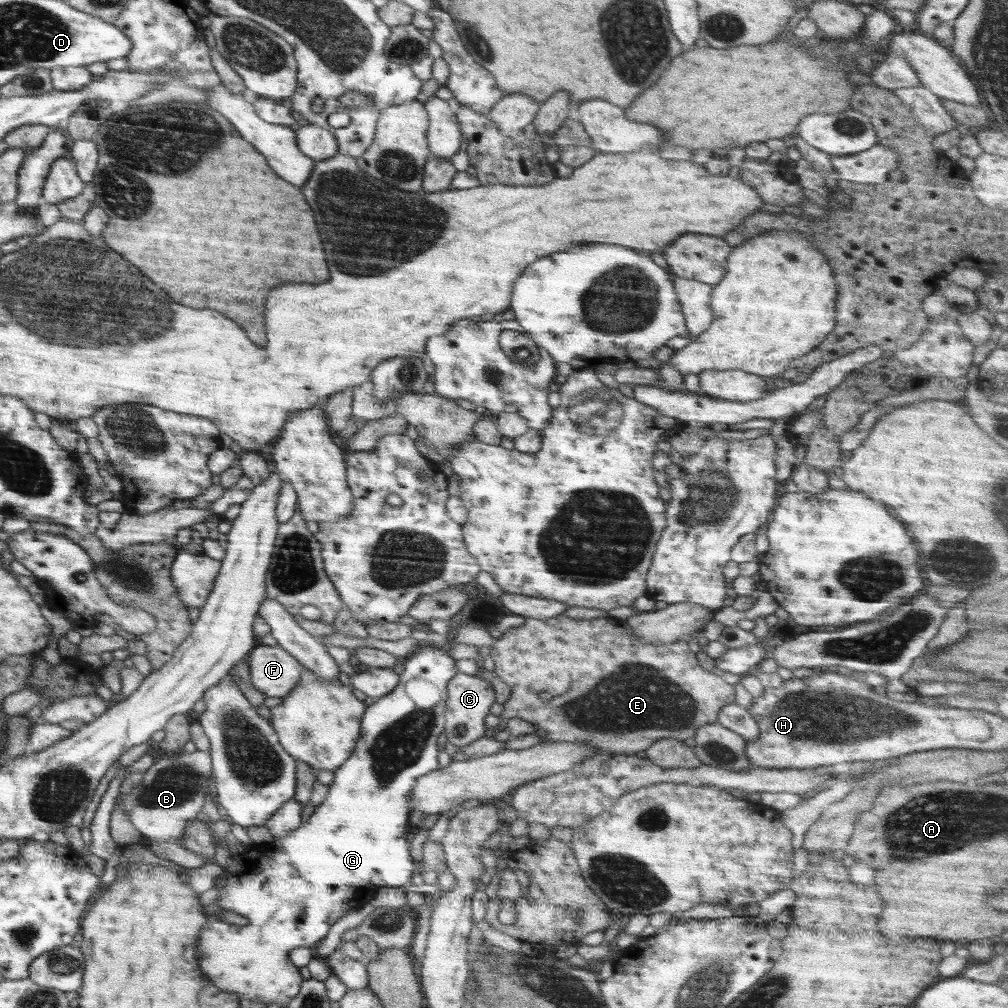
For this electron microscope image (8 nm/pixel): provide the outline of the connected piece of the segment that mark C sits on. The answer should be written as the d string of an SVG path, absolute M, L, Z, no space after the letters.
M458 672L447 684L448 698L445 701L445 731L447 742L456 748L466 748L472 742L480 740L488 732L484 718L488 716L490 706L495 702L494 689L490 681L475 675Z

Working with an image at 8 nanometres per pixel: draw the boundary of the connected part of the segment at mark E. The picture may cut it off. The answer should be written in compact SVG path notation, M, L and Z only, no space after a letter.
M526 618L522 626L509 628L490 646L494 672L511 690L499 720L502 726L511 718L535 724L535 733L544 738L542 742L586 743L600 752L616 755L645 751L662 738L690 743L700 726L717 722L718 712L732 703L736 694L735 685L700 667L696 653L688 646L682 639L668 644L644 644L632 634L628 624L616 618Z

